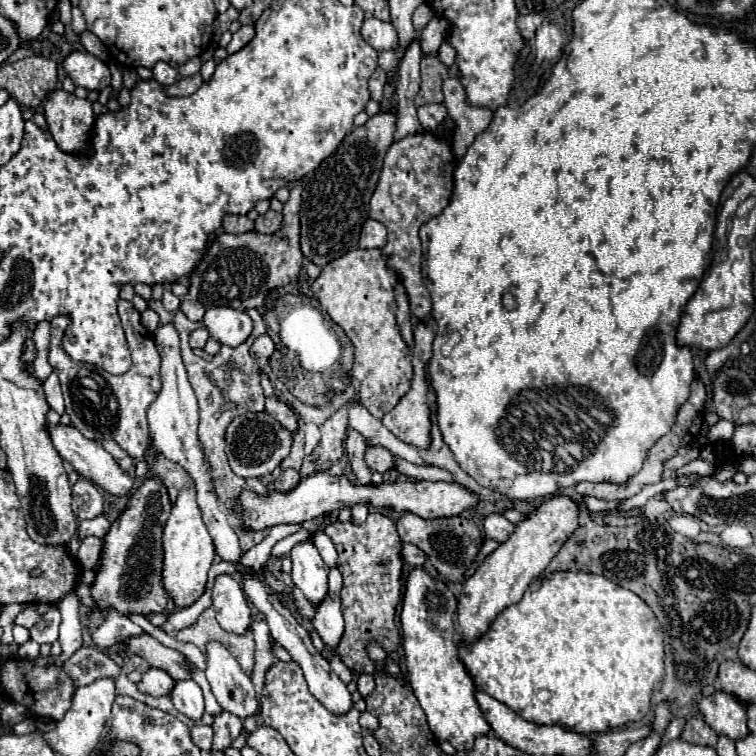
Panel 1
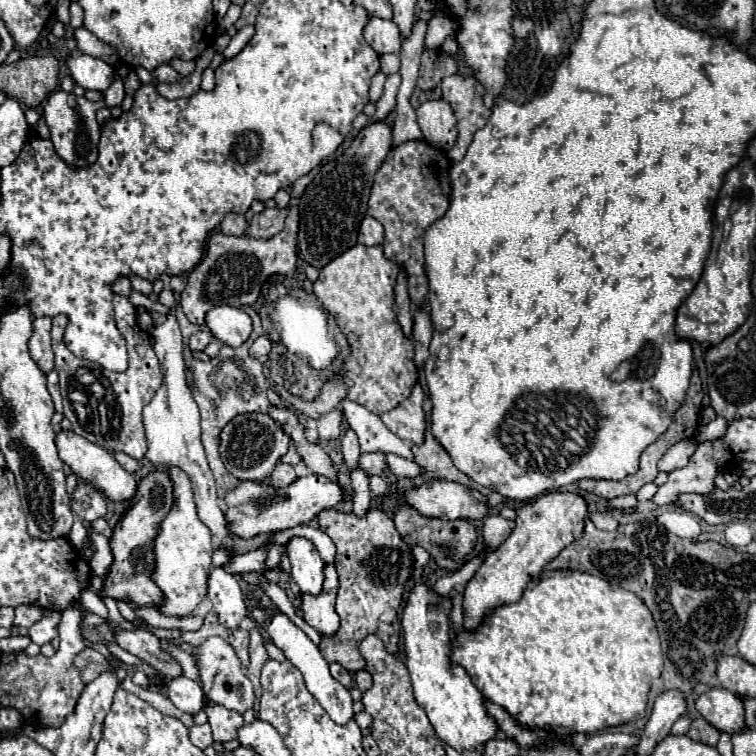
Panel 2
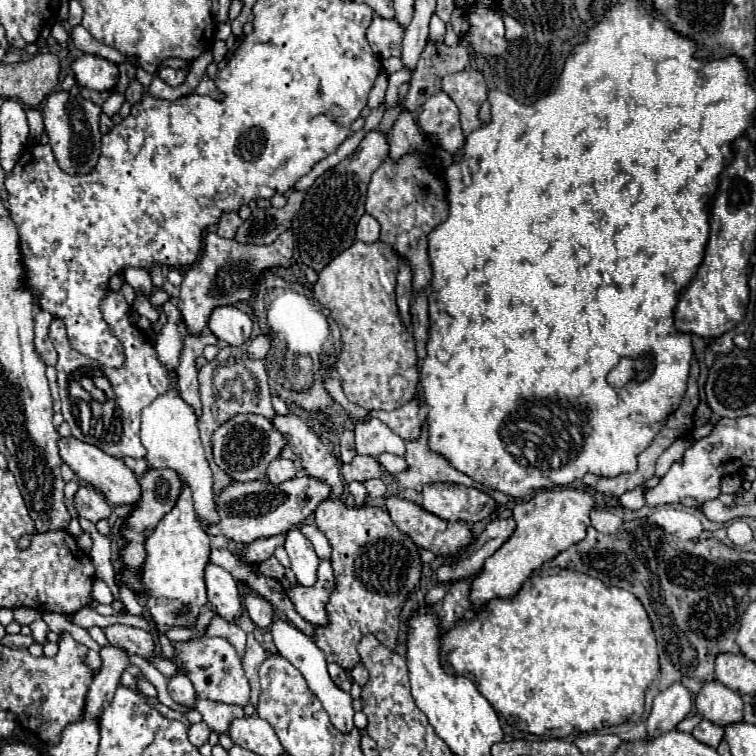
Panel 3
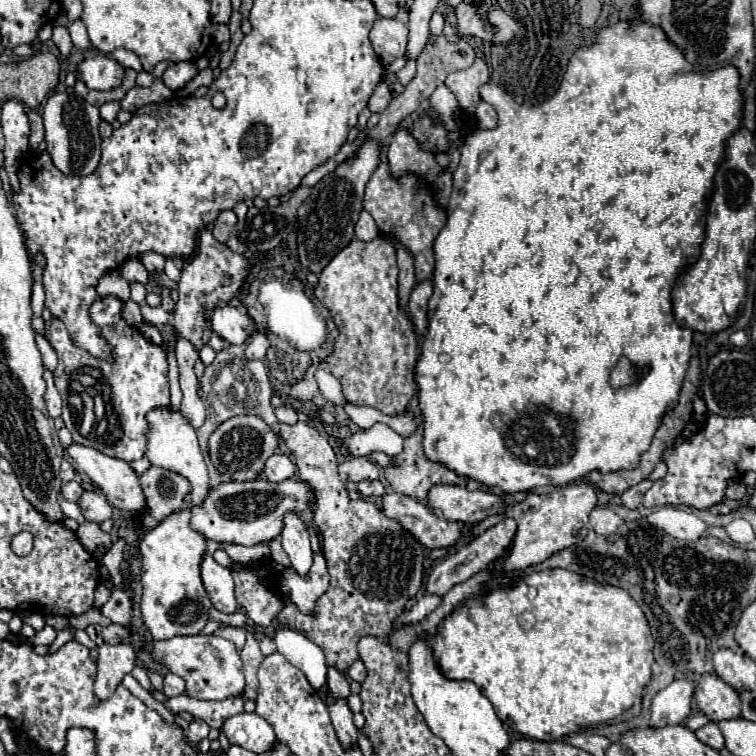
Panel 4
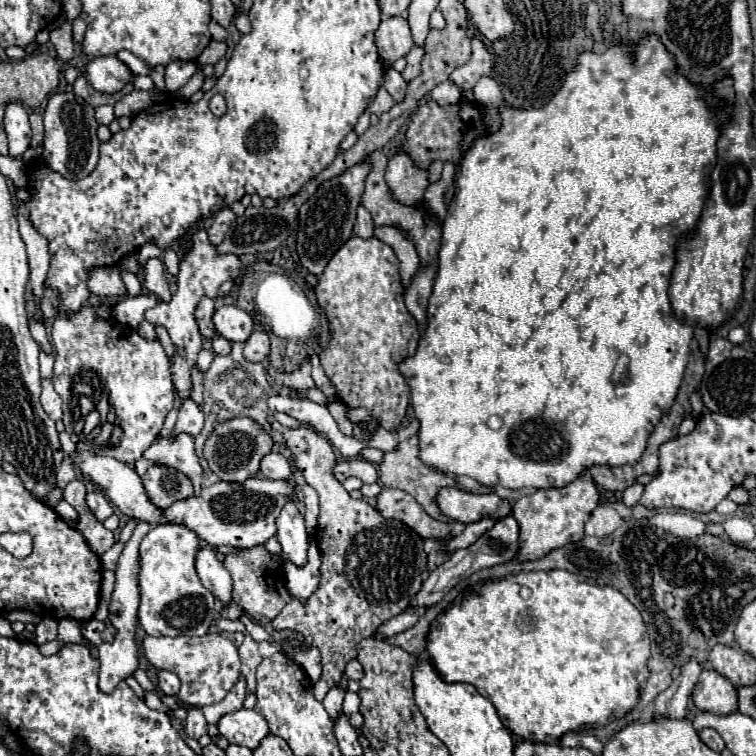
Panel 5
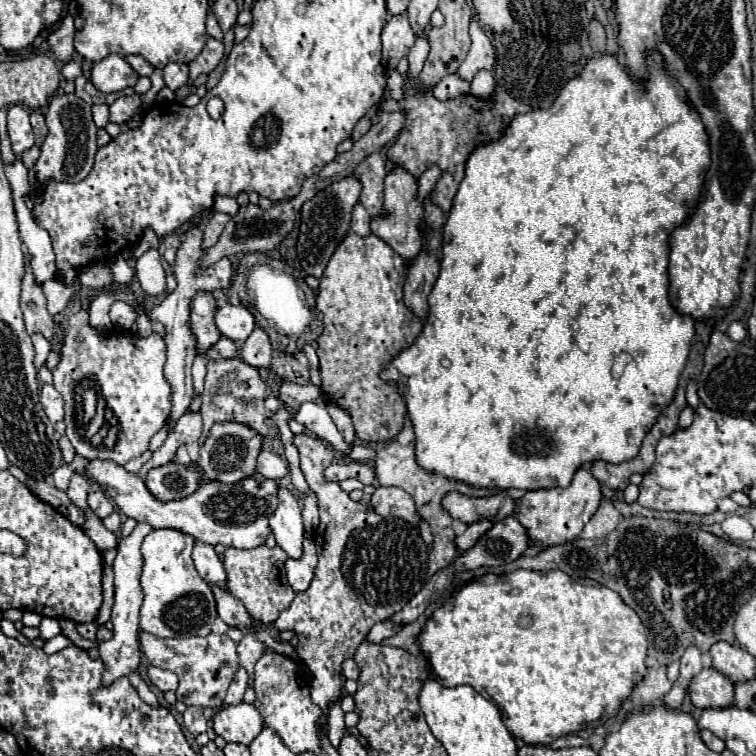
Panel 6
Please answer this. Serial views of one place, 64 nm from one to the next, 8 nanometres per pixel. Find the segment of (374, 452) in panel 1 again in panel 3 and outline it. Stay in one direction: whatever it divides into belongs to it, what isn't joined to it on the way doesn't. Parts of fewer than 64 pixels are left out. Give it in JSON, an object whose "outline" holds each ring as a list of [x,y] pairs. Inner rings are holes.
{"outline":[[[356,456],[350,464],[342,466],[342,478],[346,482],[352,480],[370,480],[370,478],[380,478],[382,468],[380,462],[374,456]]]}

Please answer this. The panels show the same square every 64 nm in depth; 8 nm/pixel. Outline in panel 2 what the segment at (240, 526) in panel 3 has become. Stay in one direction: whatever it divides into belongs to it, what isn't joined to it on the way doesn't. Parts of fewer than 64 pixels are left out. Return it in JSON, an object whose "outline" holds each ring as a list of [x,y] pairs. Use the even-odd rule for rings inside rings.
{"outline":[[[310,474],[304,478],[298,478],[286,488],[274,488],[266,482],[240,482],[238,488],[234,488],[226,496],[226,520],[230,524],[232,534],[238,534],[240,538],[252,538],[256,534],[274,534],[286,528],[294,528],[298,524],[308,524],[314,516],[318,516],[326,508],[334,508],[344,500],[344,490],[338,482],[332,482],[326,476]]]}

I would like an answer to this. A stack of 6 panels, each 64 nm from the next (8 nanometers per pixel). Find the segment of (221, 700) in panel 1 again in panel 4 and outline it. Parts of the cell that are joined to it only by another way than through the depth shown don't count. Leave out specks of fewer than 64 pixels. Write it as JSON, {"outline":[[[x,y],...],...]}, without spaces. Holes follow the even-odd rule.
{"outline":[[[174,636],[154,642],[152,656],[186,680],[186,694],[198,700],[226,700],[244,696],[242,660],[230,640],[218,636]]]}

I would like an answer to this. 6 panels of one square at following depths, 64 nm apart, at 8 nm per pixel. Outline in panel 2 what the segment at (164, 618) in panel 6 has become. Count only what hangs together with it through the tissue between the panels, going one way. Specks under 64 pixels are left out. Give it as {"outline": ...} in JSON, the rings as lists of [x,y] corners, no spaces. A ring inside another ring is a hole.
{"outline":[[[170,466],[168,476],[174,486],[174,506],[168,512],[166,520],[160,524],[160,532],[156,536],[156,570],[152,574],[154,582],[164,592],[164,600],[160,604],[160,612],[168,616],[188,616],[196,610],[196,606],[206,596],[208,588],[208,572],[212,568],[212,544],[210,544],[210,530],[202,524],[196,514],[192,484],[188,476],[178,468]],[[162,642],[162,648],[174,656],[174,660],[182,666],[186,678],[190,678],[190,680],[194,680],[194,682],[200,682],[200,674],[198,674],[196,662],[194,662],[194,658],[192,658],[190,654],[184,654],[182,650],[178,650],[176,646],[172,646],[172,644],[168,644],[168,642]]]}

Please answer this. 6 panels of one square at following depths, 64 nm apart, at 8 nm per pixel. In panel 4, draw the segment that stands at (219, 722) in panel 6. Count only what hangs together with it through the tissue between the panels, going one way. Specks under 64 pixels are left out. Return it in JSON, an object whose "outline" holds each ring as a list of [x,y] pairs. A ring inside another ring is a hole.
{"outline":[[[242,712],[236,714],[234,718],[228,718],[224,722],[222,732],[228,736],[230,744],[238,744],[256,754],[264,754],[272,750],[276,744],[272,726],[254,712],[252,714]]]}

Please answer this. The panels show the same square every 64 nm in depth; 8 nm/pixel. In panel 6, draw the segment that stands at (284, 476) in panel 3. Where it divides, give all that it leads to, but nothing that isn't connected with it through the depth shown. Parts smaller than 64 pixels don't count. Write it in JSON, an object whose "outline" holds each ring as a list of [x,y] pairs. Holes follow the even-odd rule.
{"outline":[[[262,450],[258,456],[258,464],[256,464],[256,472],[260,472],[264,478],[272,478],[272,480],[280,480],[288,474],[288,464],[284,462],[282,456]]]}

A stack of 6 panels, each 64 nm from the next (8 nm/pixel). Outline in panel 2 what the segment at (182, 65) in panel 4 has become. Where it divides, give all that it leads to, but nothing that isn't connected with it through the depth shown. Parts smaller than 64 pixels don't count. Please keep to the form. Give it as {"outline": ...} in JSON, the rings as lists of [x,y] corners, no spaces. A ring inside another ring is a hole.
{"outline":[[[160,64],[152,74],[154,74],[156,82],[164,82],[164,84],[168,84],[168,82],[178,82],[178,80],[180,80],[178,72],[176,72],[170,64]]]}

